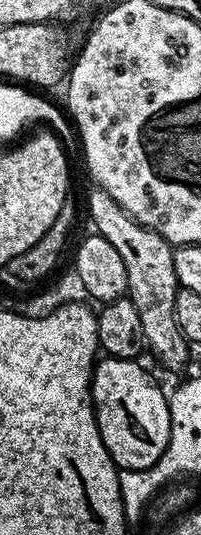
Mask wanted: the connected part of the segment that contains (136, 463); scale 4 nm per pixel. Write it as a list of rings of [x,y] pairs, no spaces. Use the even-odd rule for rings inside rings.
[[[104,357],[95,364],[92,373],[92,401],[96,408],[96,424],[100,430],[100,436],[106,445],[106,449],[110,453],[113,463],[116,464],[117,468],[125,471],[141,471],[150,465],[154,465],[158,461],[158,457],[162,457],[162,453],[170,441],[170,409],[168,408],[168,395],[165,394],[165,392],[160,392],[159,385],[139,367],[140,365],[139,362],[130,359],[109,359]]]

